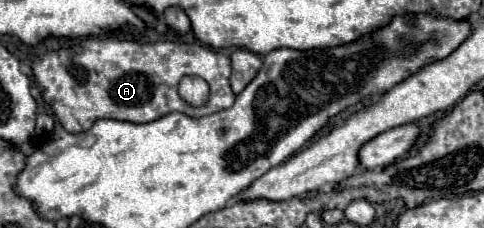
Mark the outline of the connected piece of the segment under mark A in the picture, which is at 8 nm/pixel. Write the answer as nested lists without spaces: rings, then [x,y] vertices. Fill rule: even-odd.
[[[87,37],[77,49],[47,51],[43,57],[35,59],[31,67],[43,101],[53,109],[55,117],[69,133],[87,131],[103,117],[129,123],[151,123],[169,113],[185,113],[199,119],[231,107],[235,101],[229,85],[229,55],[179,39],[139,43],[113,37]],[[183,75],[197,75],[209,83],[211,97],[203,107],[195,109],[177,95],[177,85]]]

